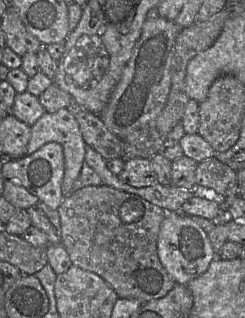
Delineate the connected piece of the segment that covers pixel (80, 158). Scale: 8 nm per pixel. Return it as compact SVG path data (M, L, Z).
M62 108L54 113L46 112L31 125L27 155L50 142L56 142L63 147L65 163L63 187L64 193L68 195L80 174L87 150L79 124L68 108Z

